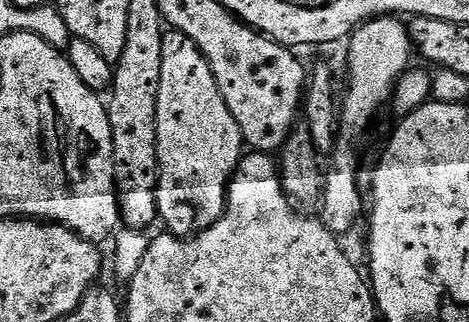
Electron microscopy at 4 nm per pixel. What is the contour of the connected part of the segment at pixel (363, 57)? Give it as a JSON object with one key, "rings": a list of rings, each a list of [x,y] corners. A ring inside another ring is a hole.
{"rings":[[[384,16],[374,18],[372,22],[366,22],[360,26],[349,39],[351,51],[347,54],[347,95],[342,95],[341,109],[339,111],[339,132],[335,149],[329,155],[331,167],[328,165],[325,170],[325,181],[323,183],[323,196],[321,199],[321,220],[329,227],[336,236],[344,236],[359,222],[359,212],[361,210],[361,191],[359,188],[359,172],[361,163],[359,163],[359,149],[363,146],[363,141],[367,138],[367,129],[375,122],[375,117],[379,114],[382,106],[386,107],[391,101],[391,96],[395,92],[395,85],[399,83],[400,78],[407,73],[412,65],[411,54],[413,58],[413,47],[411,45],[411,36],[406,25],[403,26],[398,17]]]}

